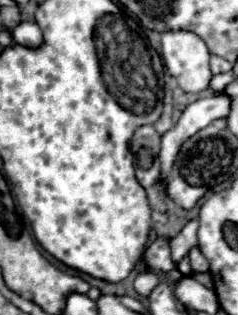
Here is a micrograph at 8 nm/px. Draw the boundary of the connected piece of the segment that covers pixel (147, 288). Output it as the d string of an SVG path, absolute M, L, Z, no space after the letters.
M146 268L144 272L138 272L138 274L136 274L136 278L134 278L134 288L136 288L136 292L138 292L142 298L148 298L150 292L154 290L154 286L156 286L158 282L160 282L160 280L158 280L156 270Z

